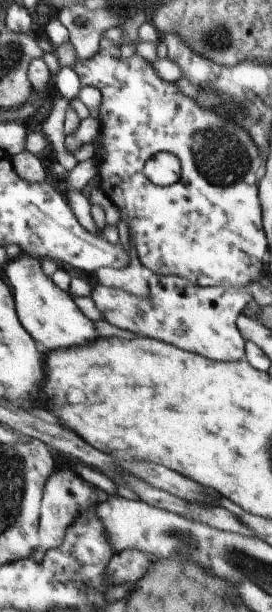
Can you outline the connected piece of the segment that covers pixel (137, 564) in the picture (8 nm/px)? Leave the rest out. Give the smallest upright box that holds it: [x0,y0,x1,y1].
[107,549,155,587]

